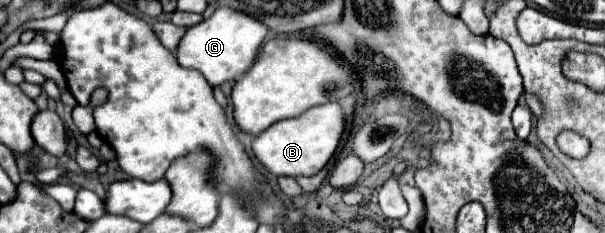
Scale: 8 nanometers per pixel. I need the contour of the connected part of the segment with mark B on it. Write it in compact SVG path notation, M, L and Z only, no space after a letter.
M336 102L314 106L308 112L274 122L260 136L254 138L252 150L260 164L274 176L312 176L320 172L334 154L344 130L344 116Z

